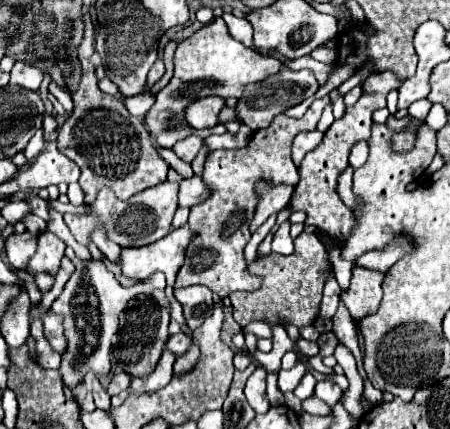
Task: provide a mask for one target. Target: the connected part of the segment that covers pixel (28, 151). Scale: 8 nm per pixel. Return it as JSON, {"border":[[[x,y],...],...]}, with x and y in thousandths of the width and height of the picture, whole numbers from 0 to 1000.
{"border":[[[93,301],[89,305],[80,305],[80,315],[67,324],[67,333],[53,343],[53,366],[62,366],[62,371],[76,371],[89,352],[93,352],[93,343],[102,338],[102,329],[98,329],[98,319],[93,319]]]}

